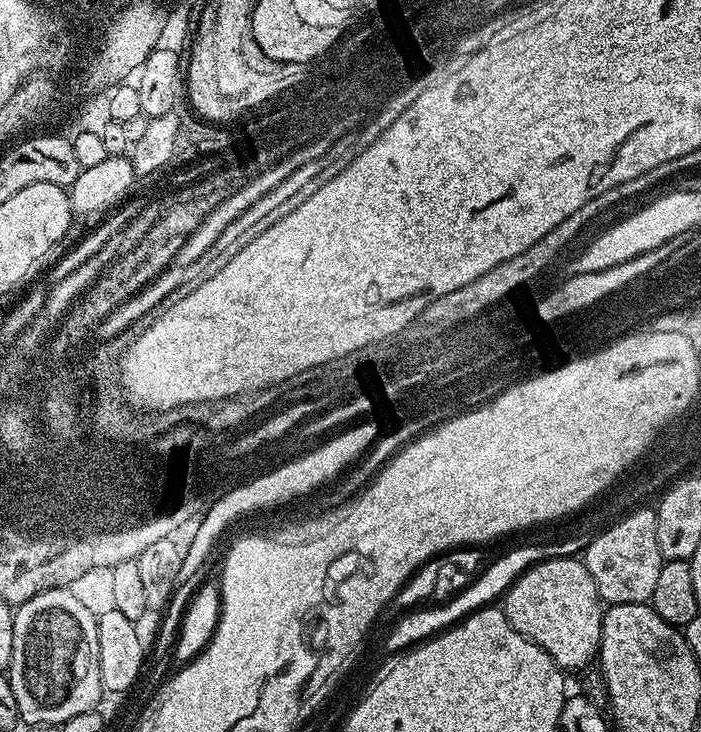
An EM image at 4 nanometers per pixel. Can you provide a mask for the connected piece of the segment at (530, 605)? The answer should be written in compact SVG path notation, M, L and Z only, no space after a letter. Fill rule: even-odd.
M566 556L533 564L503 594L502 607L510 626L546 650L561 670L584 670L597 659L605 609L583 559Z

